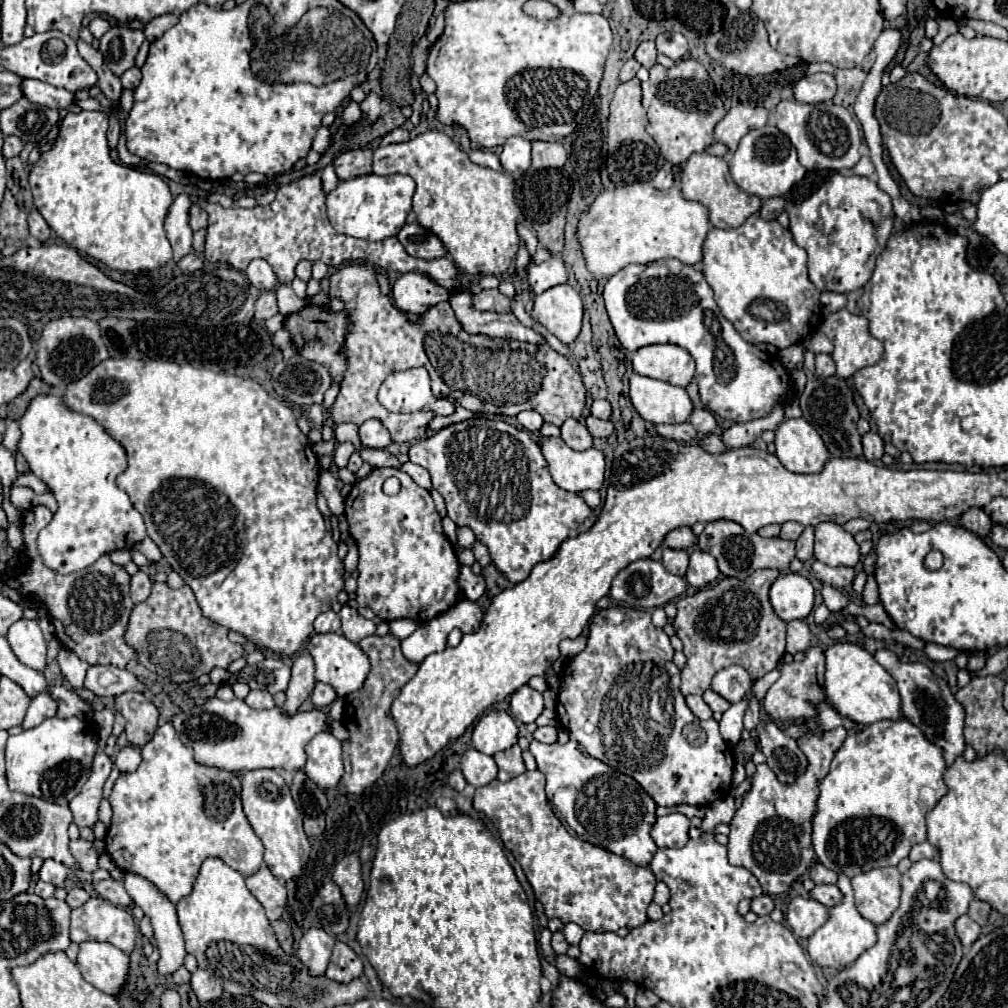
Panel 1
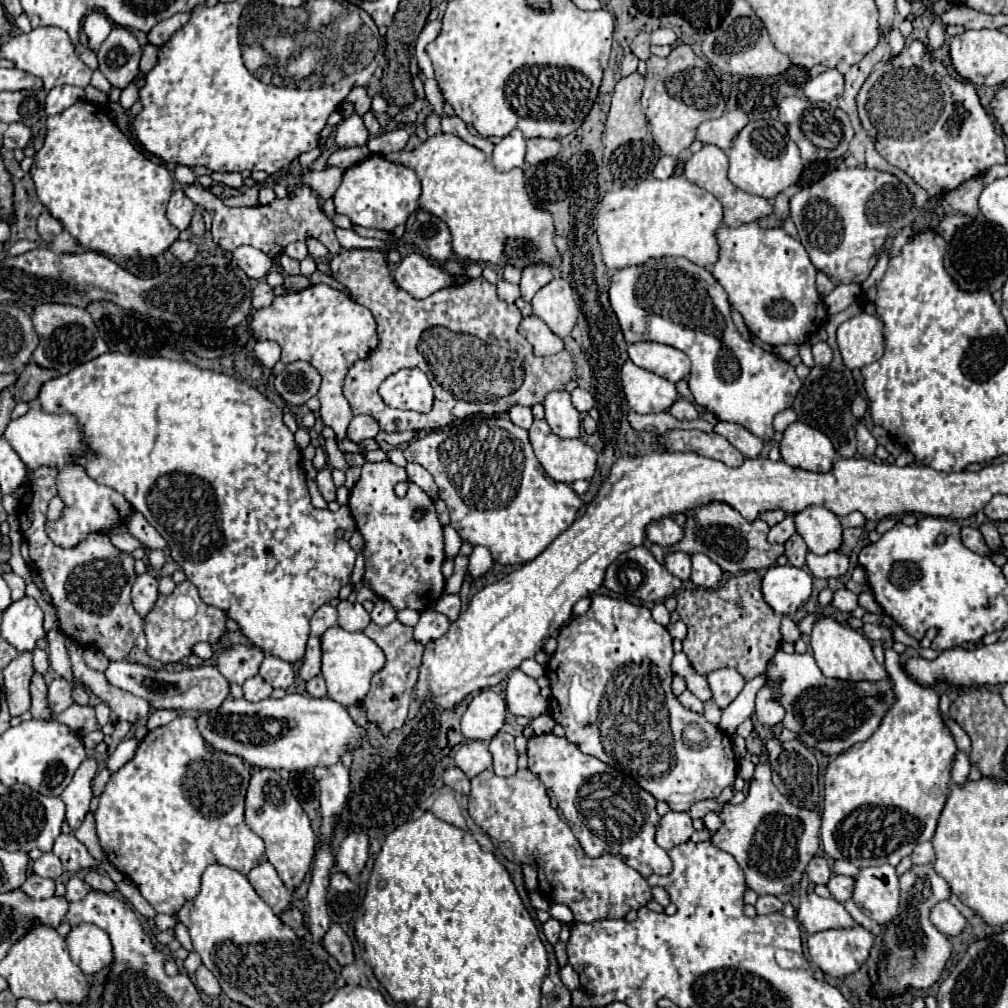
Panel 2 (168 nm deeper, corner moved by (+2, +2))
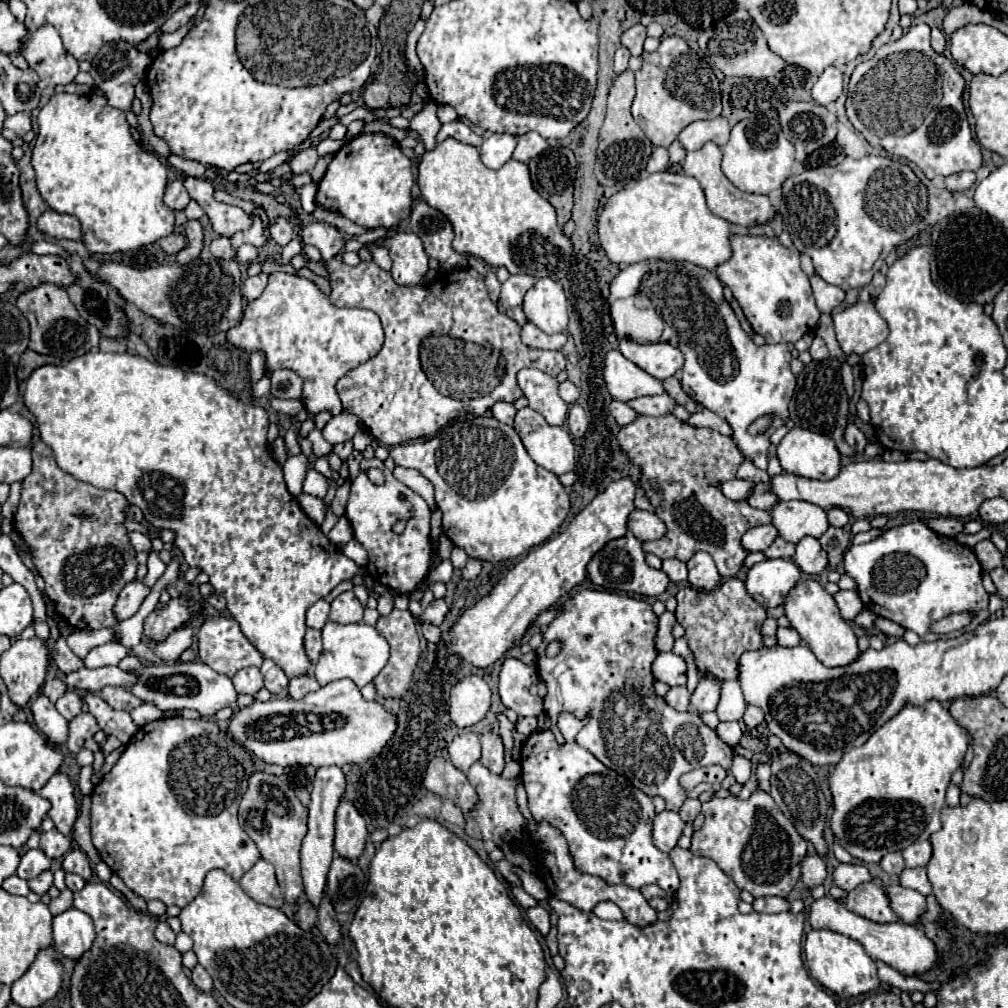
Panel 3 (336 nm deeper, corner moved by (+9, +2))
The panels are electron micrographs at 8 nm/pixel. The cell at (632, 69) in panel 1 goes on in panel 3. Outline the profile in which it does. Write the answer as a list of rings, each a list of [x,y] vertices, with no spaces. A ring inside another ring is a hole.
[[[624,46],[618,48],[614,54],[614,72],[622,74],[624,70],[628,70],[628,60],[630,60],[630,52]]]

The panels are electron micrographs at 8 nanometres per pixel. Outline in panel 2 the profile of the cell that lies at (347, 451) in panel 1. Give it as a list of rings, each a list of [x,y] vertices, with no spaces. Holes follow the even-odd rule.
[[[315,284],[303,290],[287,290],[285,294],[275,296],[271,306],[257,310],[251,318],[251,334],[255,340],[275,340],[281,346],[281,362],[285,366],[303,360],[321,374],[317,396],[321,402],[321,420],[335,430],[337,438],[347,438],[347,426],[353,414],[341,386],[347,370],[355,362],[367,358],[375,344],[379,344],[377,324],[371,312],[351,300],[345,292],[333,290],[327,284]]]

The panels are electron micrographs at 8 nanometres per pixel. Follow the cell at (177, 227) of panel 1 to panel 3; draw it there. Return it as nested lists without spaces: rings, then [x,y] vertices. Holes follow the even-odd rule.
[[[176,180],[172,184],[166,186],[166,194],[164,194],[164,204],[170,210],[184,210],[190,202],[190,196],[186,192],[186,188],[182,186],[182,180]]]

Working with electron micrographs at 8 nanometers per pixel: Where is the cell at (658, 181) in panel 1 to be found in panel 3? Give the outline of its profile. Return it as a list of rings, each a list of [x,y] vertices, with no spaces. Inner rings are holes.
[[[654,148],[646,170],[648,172],[664,172],[668,168],[668,150],[666,148]]]

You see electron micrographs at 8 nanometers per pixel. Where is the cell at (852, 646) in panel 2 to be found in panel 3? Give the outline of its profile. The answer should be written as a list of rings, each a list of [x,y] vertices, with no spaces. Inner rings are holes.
[[[816,580],[798,582],[792,588],[792,592],[788,594],[784,610],[786,610],[786,616],[792,624],[792,628],[800,634],[800,638],[806,642],[806,646],[814,652],[814,656],[826,668],[848,666],[848,664],[858,660],[860,650],[858,650],[856,634],[852,632],[850,624],[846,620],[842,620],[834,598],[828,592],[824,592],[824,588]]]

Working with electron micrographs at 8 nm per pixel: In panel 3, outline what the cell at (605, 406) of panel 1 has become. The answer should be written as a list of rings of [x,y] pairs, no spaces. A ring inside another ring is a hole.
[[[566,380],[566,382],[560,384],[560,396],[562,396],[564,402],[574,404],[574,402],[578,400],[578,396],[580,396],[580,390],[578,390],[570,380]]]

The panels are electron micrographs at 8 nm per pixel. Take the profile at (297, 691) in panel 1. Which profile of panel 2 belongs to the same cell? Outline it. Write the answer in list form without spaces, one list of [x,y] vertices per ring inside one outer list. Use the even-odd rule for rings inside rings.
[[[311,636],[307,642],[307,652],[299,668],[299,674],[303,680],[311,680],[319,672],[321,672],[321,640],[317,636]]]

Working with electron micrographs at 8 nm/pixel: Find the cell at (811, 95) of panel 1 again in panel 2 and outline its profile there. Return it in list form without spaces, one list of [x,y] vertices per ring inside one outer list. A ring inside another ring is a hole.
[[[827,70],[821,76],[811,78],[803,90],[811,102],[831,102],[843,92],[843,74],[839,70]]]

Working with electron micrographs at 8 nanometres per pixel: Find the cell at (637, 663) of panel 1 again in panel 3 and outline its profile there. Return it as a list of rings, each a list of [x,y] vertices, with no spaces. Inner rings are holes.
[[[582,590],[562,606],[562,616],[548,624],[542,644],[536,650],[536,666],[548,688],[544,710],[550,718],[550,730],[556,742],[564,744],[556,726],[564,706],[588,706],[590,718],[576,736],[578,746],[592,752],[604,766],[624,774],[650,798],[664,798],[666,810],[678,812],[686,798],[698,798],[706,790],[716,792],[720,788],[730,788],[734,782],[730,772],[734,750],[724,744],[696,712],[678,712],[654,692],[656,680],[652,662],[658,656],[656,632],[658,616],[648,602],[612,592]],[[552,640],[558,640],[562,648],[554,658],[548,658],[546,648]],[[710,764],[726,768],[726,780],[720,784],[698,784],[694,792],[684,792],[680,776]]]

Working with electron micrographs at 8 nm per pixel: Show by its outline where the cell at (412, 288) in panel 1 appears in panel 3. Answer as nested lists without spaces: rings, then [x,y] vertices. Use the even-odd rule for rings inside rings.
[[[396,232],[386,240],[392,258],[392,278],[400,286],[426,286],[428,256],[412,232]]]

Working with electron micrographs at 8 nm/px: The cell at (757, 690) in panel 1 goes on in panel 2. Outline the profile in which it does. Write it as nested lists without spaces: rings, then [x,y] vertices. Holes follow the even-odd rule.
[[[757,676],[757,678],[749,680],[749,682],[745,682],[745,688],[739,692],[739,696],[727,708],[723,708],[721,730],[727,736],[731,736],[741,722],[751,718],[751,714],[755,712],[755,694],[763,686],[765,686],[765,676]]]

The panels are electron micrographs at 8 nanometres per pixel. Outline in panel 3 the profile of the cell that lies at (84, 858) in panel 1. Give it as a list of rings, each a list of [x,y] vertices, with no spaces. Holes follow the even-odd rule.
[[[58,830],[42,832],[40,834],[40,850],[50,858],[50,860],[62,860],[70,852],[70,838],[60,834]]]

